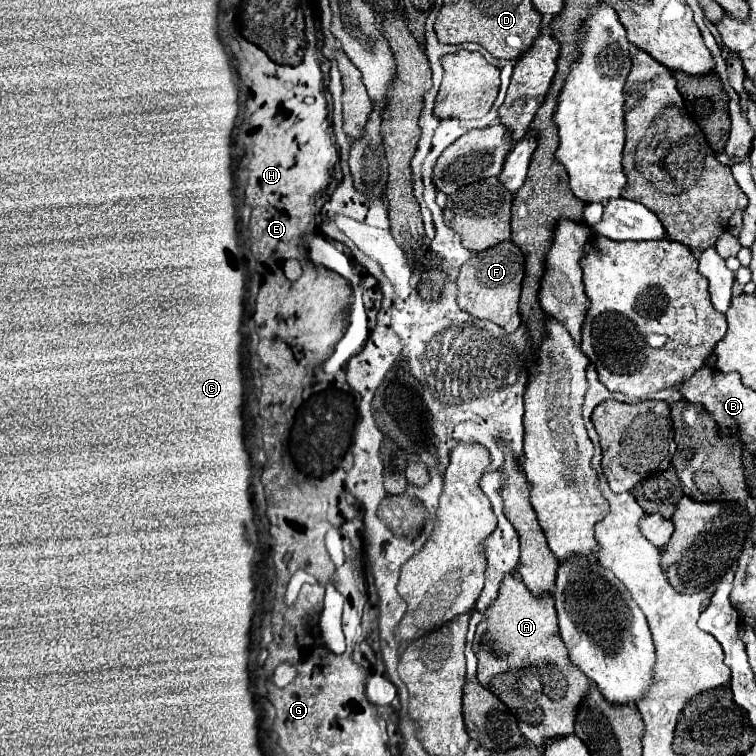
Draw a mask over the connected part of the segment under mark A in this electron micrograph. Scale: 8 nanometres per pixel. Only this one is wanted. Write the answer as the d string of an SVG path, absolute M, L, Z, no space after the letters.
M505 576L499 598L487 608L485 616L477 626L473 642L481 686L509 706L517 716L523 736L537 748L545 748L547 740L573 734L577 708L589 694L591 684L569 662L565 642L559 636L553 596L535 598L519 576Z

